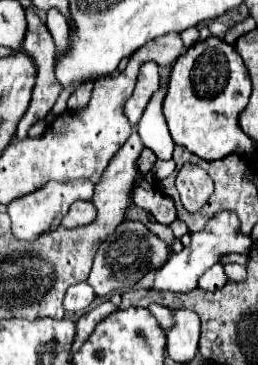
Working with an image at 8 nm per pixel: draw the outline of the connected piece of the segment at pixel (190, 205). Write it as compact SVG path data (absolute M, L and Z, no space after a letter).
M185 163L177 173L175 187L181 195L181 203L189 213L199 211L214 191L212 179L201 167Z

